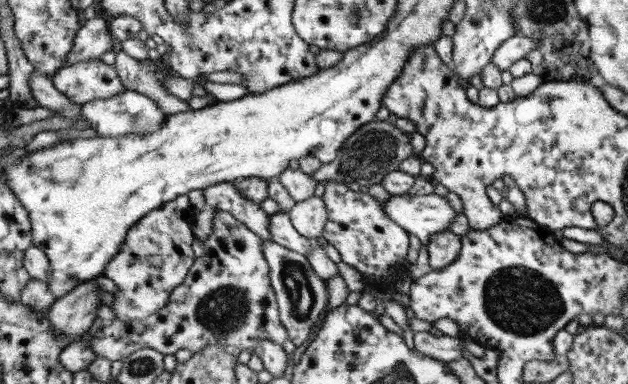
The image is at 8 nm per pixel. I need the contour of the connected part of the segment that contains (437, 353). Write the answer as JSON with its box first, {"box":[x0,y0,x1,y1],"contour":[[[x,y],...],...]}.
{"box":[414,331,464,362],"contour":[[[428,331],[416,332],[414,347],[426,356],[442,362],[452,362],[452,360],[464,358],[462,346],[460,346],[460,336],[436,336]]]}

